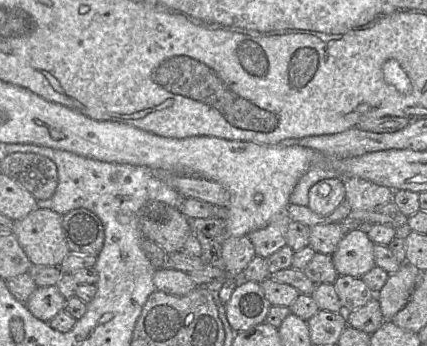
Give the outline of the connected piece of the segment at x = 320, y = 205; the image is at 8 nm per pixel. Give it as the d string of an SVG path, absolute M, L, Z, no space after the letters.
M328 178L314 184L309 190L308 207L327 217L345 200L344 178Z

